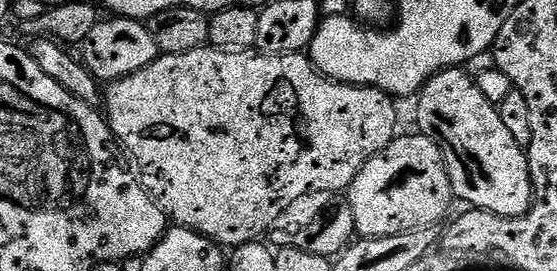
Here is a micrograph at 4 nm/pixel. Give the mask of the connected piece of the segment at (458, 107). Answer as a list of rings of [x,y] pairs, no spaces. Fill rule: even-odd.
[[[452,68],[440,70],[423,85],[417,95],[415,118],[419,121],[418,133],[431,138],[439,146],[447,165],[447,175],[451,181],[451,192],[468,207],[484,210],[497,216],[516,218],[531,207],[531,173],[527,163],[527,151],[513,140],[513,135],[501,121],[499,107],[481,93],[478,81],[466,74],[466,69]]]

